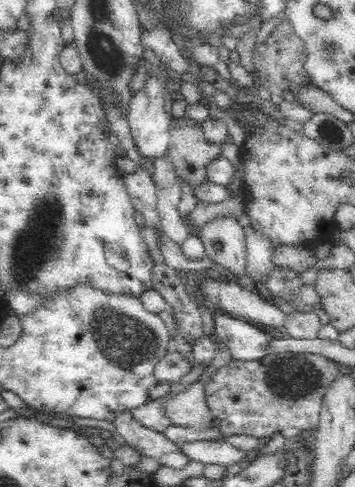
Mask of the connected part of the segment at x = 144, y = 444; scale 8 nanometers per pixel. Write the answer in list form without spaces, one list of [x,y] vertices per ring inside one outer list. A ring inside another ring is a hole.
[[[130,411],[122,412],[114,418],[113,423],[127,445],[134,447],[141,456],[154,457],[161,465],[176,469],[183,469],[191,463],[190,458],[182,454],[176,443],[169,440],[163,433],[138,423]]]

